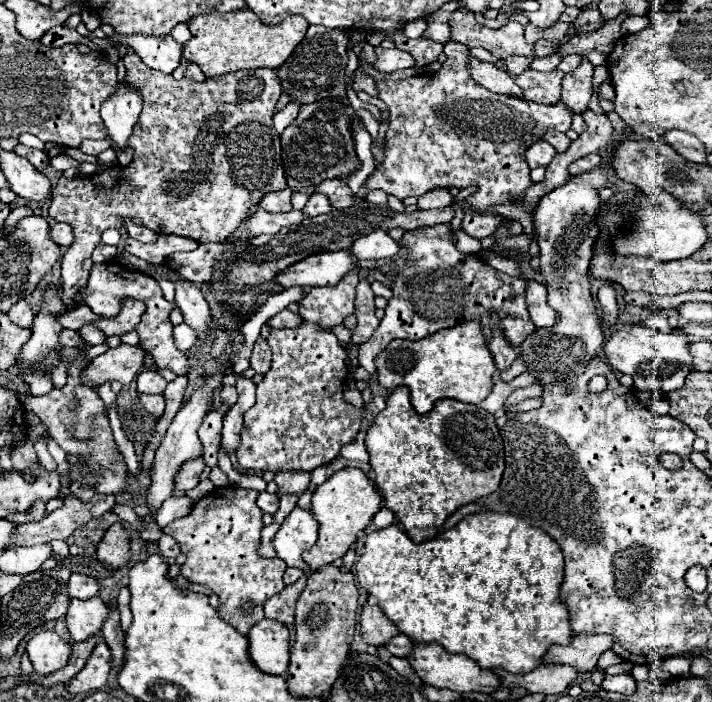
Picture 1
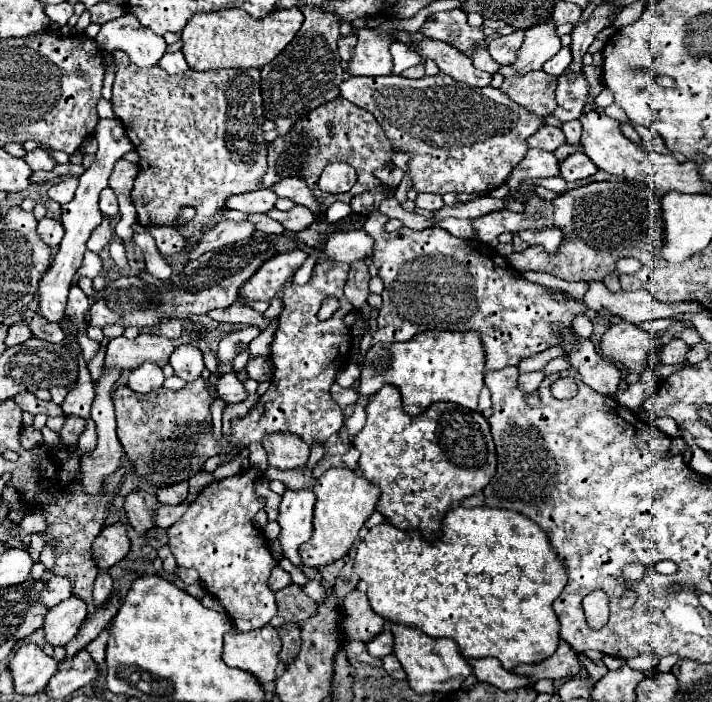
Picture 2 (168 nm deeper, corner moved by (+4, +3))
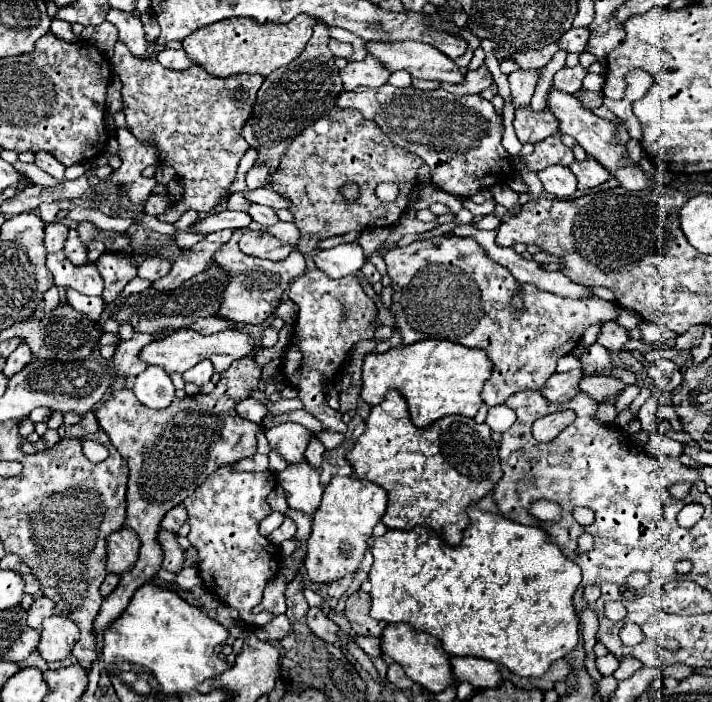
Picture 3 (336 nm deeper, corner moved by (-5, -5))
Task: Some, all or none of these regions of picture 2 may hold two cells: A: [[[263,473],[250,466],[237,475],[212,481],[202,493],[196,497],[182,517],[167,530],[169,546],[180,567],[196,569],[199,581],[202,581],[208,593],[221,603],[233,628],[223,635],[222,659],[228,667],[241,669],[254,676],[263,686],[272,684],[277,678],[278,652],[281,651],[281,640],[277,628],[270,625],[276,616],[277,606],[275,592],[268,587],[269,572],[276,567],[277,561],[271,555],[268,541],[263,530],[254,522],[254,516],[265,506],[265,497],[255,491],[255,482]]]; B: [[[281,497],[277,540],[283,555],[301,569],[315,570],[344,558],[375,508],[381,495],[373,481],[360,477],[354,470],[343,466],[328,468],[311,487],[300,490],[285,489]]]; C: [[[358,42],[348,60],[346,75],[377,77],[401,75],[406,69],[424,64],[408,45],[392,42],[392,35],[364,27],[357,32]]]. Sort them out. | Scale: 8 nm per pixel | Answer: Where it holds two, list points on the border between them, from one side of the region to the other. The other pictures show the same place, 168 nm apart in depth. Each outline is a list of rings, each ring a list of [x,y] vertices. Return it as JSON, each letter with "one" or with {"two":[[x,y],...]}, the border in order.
{"A":{"two":[[269,624],[246,631],[233,628]]},"B":{"two":[[311,487],[314,496],[311,520],[312,530],[309,538],[297,549],[304,568]]},"C":{"two":[[393,42],[389,46],[389,53],[392,58],[392,73]]}}

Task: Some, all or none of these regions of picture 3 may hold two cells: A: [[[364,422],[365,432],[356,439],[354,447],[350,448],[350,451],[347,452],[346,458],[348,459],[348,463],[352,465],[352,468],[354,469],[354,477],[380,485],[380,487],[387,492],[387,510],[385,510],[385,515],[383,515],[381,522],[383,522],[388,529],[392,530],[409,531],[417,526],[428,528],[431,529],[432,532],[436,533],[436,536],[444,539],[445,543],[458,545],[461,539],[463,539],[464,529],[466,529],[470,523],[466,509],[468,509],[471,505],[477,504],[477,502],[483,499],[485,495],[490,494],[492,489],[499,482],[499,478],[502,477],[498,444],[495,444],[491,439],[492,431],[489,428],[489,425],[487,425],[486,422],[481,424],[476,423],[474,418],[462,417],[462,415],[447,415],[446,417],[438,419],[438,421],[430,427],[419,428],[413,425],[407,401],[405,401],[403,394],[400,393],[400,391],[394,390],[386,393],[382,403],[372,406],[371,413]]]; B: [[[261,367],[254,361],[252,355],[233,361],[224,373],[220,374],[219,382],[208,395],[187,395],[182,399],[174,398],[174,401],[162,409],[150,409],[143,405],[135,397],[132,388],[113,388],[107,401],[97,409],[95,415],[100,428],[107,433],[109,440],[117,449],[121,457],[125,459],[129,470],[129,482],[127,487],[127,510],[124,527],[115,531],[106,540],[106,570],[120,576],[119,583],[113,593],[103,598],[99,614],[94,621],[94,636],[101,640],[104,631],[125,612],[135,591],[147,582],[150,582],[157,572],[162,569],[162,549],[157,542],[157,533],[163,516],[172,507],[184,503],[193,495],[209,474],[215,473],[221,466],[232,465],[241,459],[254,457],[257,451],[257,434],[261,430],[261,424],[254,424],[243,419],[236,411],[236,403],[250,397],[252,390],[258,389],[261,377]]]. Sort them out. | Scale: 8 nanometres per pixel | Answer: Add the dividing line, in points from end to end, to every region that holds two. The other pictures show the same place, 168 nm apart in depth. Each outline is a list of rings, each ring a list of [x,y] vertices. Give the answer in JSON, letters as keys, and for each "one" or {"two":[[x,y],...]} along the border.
{"A":"one","B":{"two":[[124,526],[128,526],[138,536],[140,546],[134,565],[128,571],[119,575]]}}

